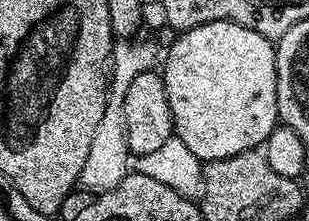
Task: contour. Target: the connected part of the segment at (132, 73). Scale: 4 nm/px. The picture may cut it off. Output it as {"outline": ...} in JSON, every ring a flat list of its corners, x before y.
{"outline":[[120,39,112,46,110,58,110,76,108,78,108,98,106,107,102,111,102,120,94,131,94,139,90,142,90,151,86,155,86,163,82,163,82,171,78,182,82,190,89,189,89,194,105,193,118,183,122,183,124,176,130,171,130,154,126,139,126,91,130,82,138,74,149,72,156,61,156,49,148,41,141,39]]}

